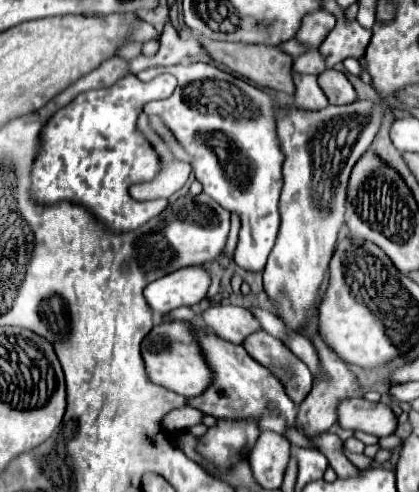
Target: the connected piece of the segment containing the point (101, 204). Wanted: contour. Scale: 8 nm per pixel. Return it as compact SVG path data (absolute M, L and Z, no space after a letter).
M128 75L120 79L112 87L90 90L78 95L70 105L60 109L42 129L40 133L40 155L32 169L32 195L40 203L56 203L56 201L72 201L86 207L94 217L106 223L112 231L124 233L134 231L144 225L148 219L156 217L160 211L166 209L168 199L156 201L132 201L128 189L132 183L146 183L152 181L160 169L160 157L150 145L150 141L138 131L136 121L142 113L144 105L152 101L154 95L148 83L142 83L136 75Z

